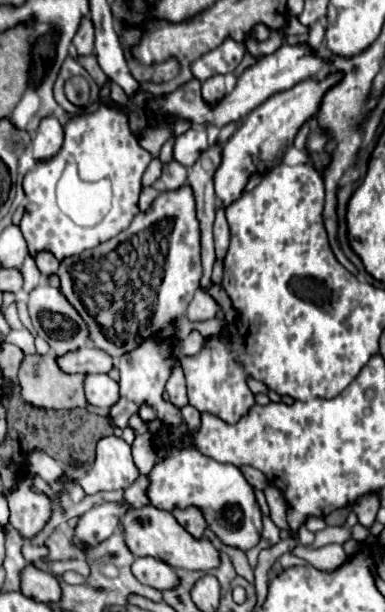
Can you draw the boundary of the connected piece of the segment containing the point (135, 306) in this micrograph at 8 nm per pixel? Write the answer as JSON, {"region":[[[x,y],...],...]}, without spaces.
{"region":[[[183,184],[181,188],[173,192],[161,192],[151,208],[145,214],[137,214],[131,222],[131,226],[111,240],[99,244],[97,248],[85,250],[77,256],[69,256],[61,260],[57,276],[61,280],[61,292],[63,296],[73,304],[73,308],[79,312],[79,316],[89,324],[89,340],[95,348],[101,348],[111,358],[119,358],[125,352],[131,352],[147,338],[159,338],[159,340],[171,340],[171,358],[175,360],[171,368],[169,382],[165,386],[171,402],[177,408],[183,408],[187,404],[187,392],[185,392],[185,376],[181,370],[181,342],[175,338],[177,334],[177,318],[185,316],[189,302],[193,300],[195,290],[199,288],[203,268],[201,268],[201,230],[197,220],[197,206],[195,196],[189,184]]]}

